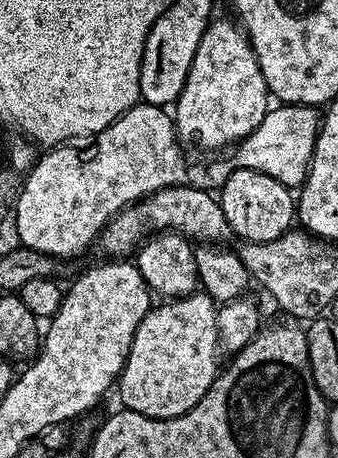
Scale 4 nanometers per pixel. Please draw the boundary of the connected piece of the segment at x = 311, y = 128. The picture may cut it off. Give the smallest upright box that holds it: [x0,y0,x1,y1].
[17,102,322,258]

